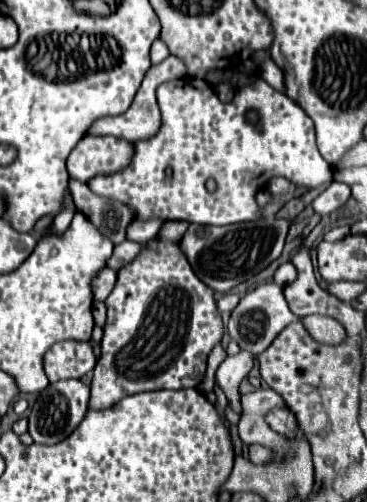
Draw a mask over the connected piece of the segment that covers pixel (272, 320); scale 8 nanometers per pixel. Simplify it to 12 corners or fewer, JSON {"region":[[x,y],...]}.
{"region":[[261,284],[231,312],[227,330],[259,356],[297,316],[283,288]]}

